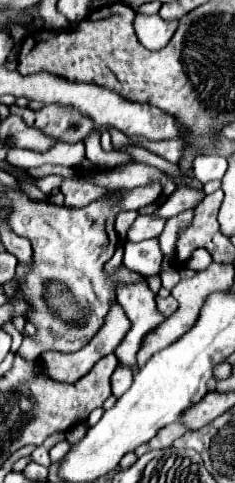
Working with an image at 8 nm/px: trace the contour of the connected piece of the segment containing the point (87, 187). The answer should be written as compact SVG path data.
M43 165L37 169L29 169L33 177L45 177L45 175L63 175L65 181L61 185L64 195L64 205L73 208L81 208L89 205L106 193L106 189L101 188L87 179L83 179L75 169L61 167L61 165Z

